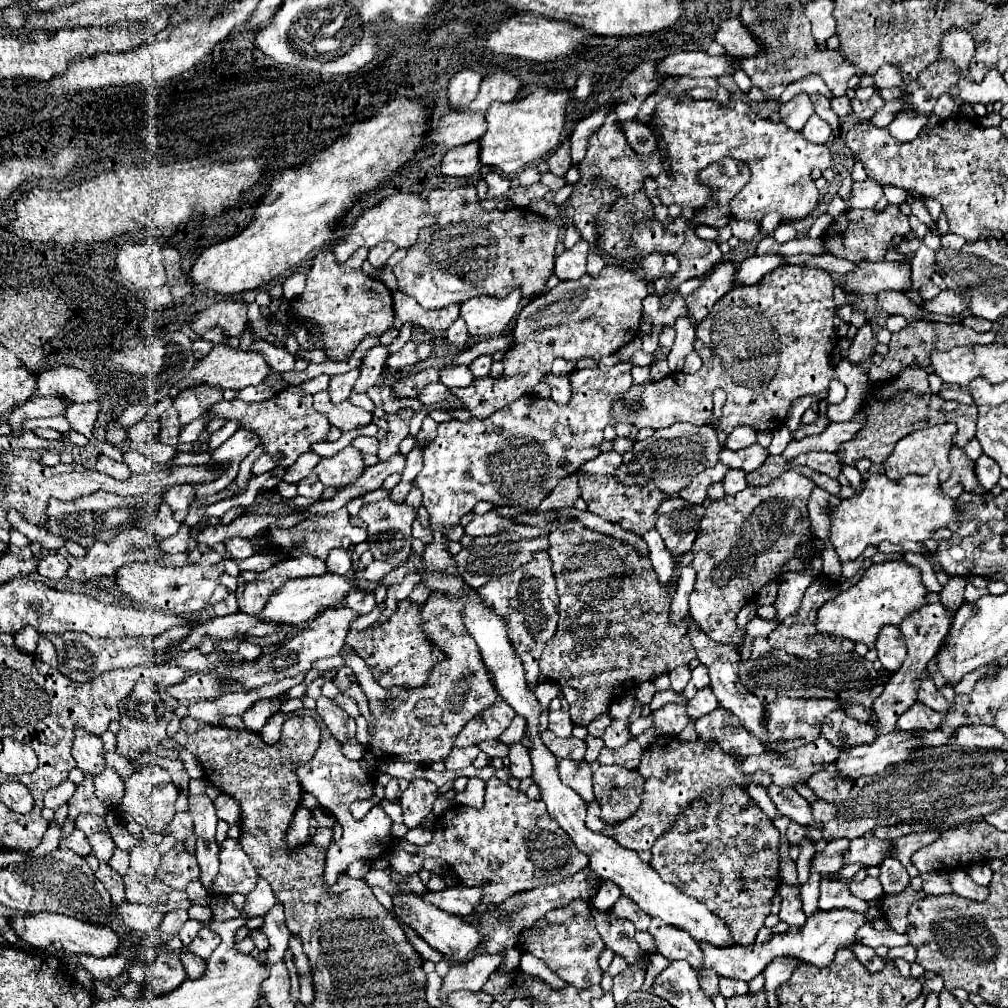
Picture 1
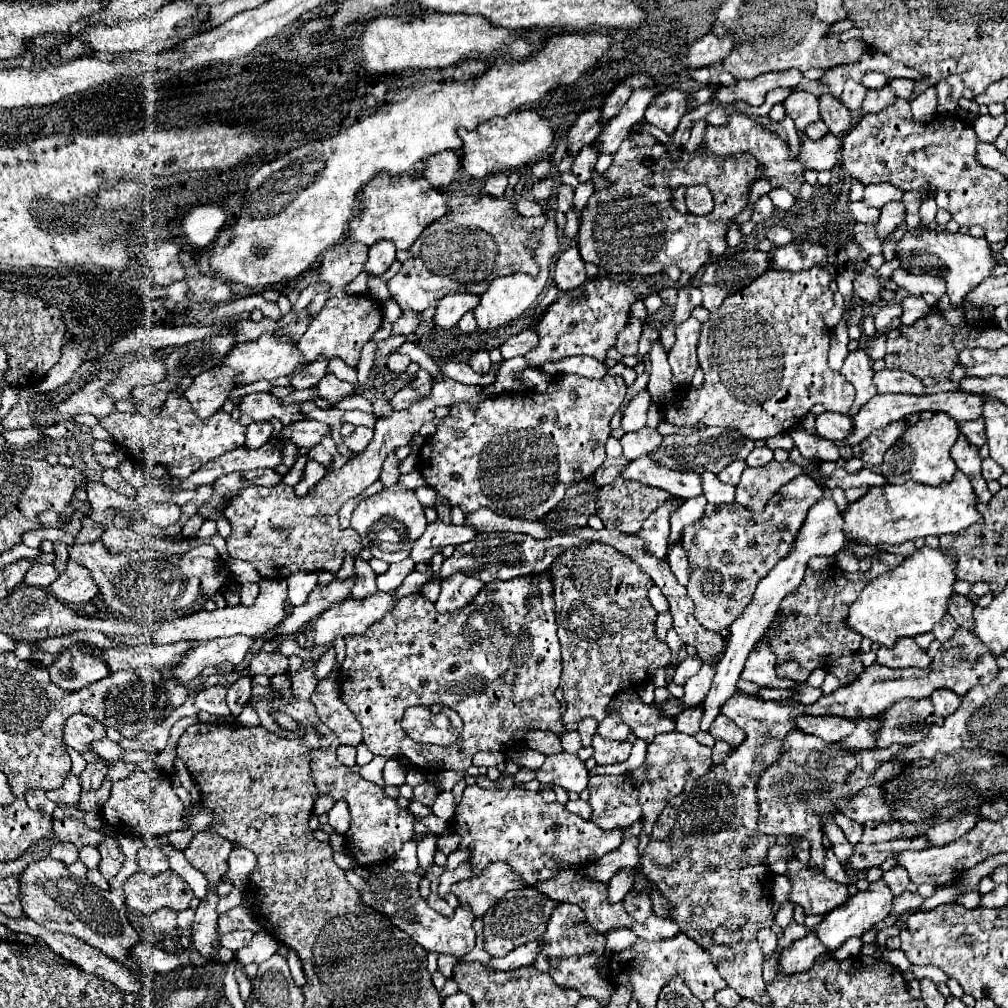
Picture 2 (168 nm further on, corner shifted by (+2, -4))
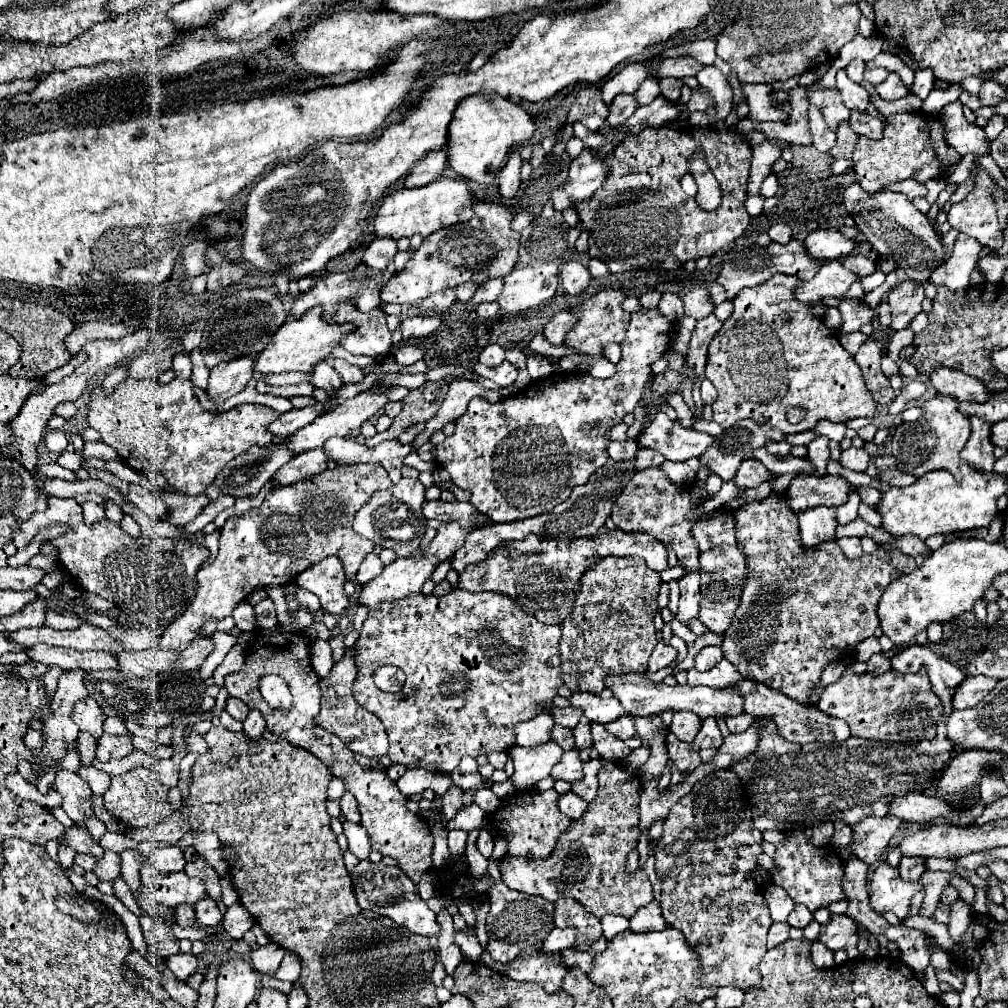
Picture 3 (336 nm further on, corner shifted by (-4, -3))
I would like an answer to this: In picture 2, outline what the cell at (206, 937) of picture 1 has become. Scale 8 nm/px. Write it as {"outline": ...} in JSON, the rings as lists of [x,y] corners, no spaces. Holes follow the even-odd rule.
{"outline":[[[232,931],[232,933],[226,933],[220,937],[220,947],[228,947],[232,951],[238,951],[242,947],[246,947],[252,939],[252,931]]]}

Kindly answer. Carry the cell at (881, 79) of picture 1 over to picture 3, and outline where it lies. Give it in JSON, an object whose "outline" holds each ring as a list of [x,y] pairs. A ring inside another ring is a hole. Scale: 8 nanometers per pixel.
{"outline":[[[872,68],[872,70],[866,70],[864,72],[864,80],[870,82],[870,84],[874,84],[874,86],[882,84],[886,80],[886,76],[888,76],[888,70],[886,68]]]}

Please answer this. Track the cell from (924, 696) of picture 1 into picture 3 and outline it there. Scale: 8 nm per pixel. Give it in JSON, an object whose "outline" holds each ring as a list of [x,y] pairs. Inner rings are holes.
{"outline":[[[972,676],[966,678],[952,696],[952,706],[954,710],[964,710],[964,708],[972,708],[978,702],[984,700],[984,696],[994,688],[994,680],[988,680],[986,676]]]}

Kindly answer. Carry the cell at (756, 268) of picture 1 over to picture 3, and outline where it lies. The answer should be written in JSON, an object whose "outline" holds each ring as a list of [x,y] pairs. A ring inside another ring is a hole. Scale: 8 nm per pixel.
{"outline":[[[816,230],[804,240],[806,254],[814,260],[838,260],[854,250],[856,242],[840,230]]]}

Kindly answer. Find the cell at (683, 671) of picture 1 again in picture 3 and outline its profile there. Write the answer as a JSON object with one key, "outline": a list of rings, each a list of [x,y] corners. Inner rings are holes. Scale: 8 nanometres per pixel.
{"outline":[[[706,646],[706,648],[702,648],[696,654],[696,658],[694,658],[694,670],[706,672],[706,670],[714,668],[720,660],[722,660],[722,648],[718,648],[718,646]]]}

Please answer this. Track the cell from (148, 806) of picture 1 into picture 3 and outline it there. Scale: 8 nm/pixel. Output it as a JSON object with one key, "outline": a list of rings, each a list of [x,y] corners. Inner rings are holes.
{"outline":[[[136,766],[122,776],[112,776],[112,784],[104,794],[104,808],[128,828],[144,828],[148,824],[162,822],[164,818],[170,818],[174,814],[174,808],[168,802],[168,792],[170,786],[166,786],[152,768]]]}

